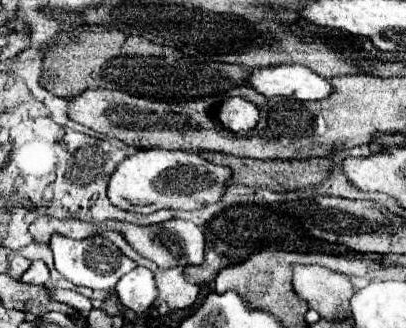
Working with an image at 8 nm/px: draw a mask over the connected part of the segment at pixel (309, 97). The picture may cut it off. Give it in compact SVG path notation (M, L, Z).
M301 65L251 69L247 85L265 97L293 97L297 101L319 101L331 93L331 83L327 79Z

